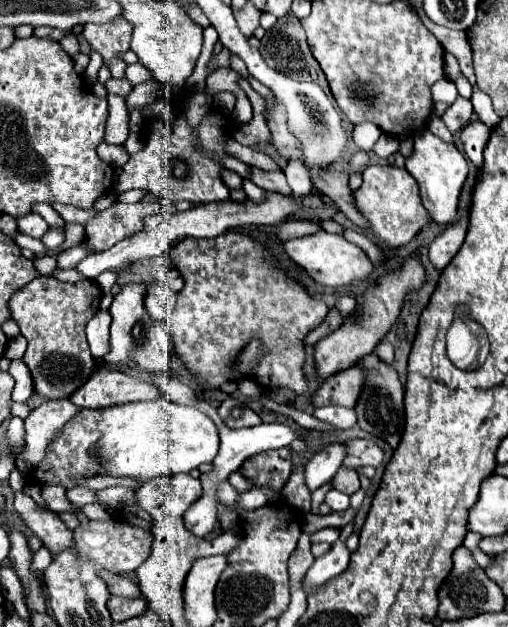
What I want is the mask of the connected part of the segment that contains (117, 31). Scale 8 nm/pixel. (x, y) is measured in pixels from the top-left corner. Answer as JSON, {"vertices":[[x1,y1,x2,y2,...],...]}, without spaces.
{"vertices":[[123,17,117,21,109,21,109,25,85,25,85,39,87,43,99,51,105,63,111,67,113,77,125,77,125,63,117,57,117,53,129,49,131,41,131,25]]}

